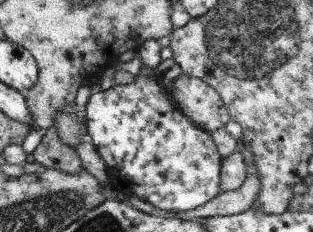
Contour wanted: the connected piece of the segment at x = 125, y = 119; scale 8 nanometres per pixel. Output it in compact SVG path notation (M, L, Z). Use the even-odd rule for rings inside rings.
M155 39L142 42L137 50L142 64L149 70L154 69L154 75L137 75L133 84L113 85L112 87L90 94L85 104L85 134L88 136L97 154L106 166L108 180L116 189L124 191L127 195L137 196L139 200L151 204L163 212L187 212L205 204L219 193L220 160L217 148L213 144L211 135L191 124L187 116L171 102L167 90L161 83L155 82L155 68L161 61L159 59L161 47Z

